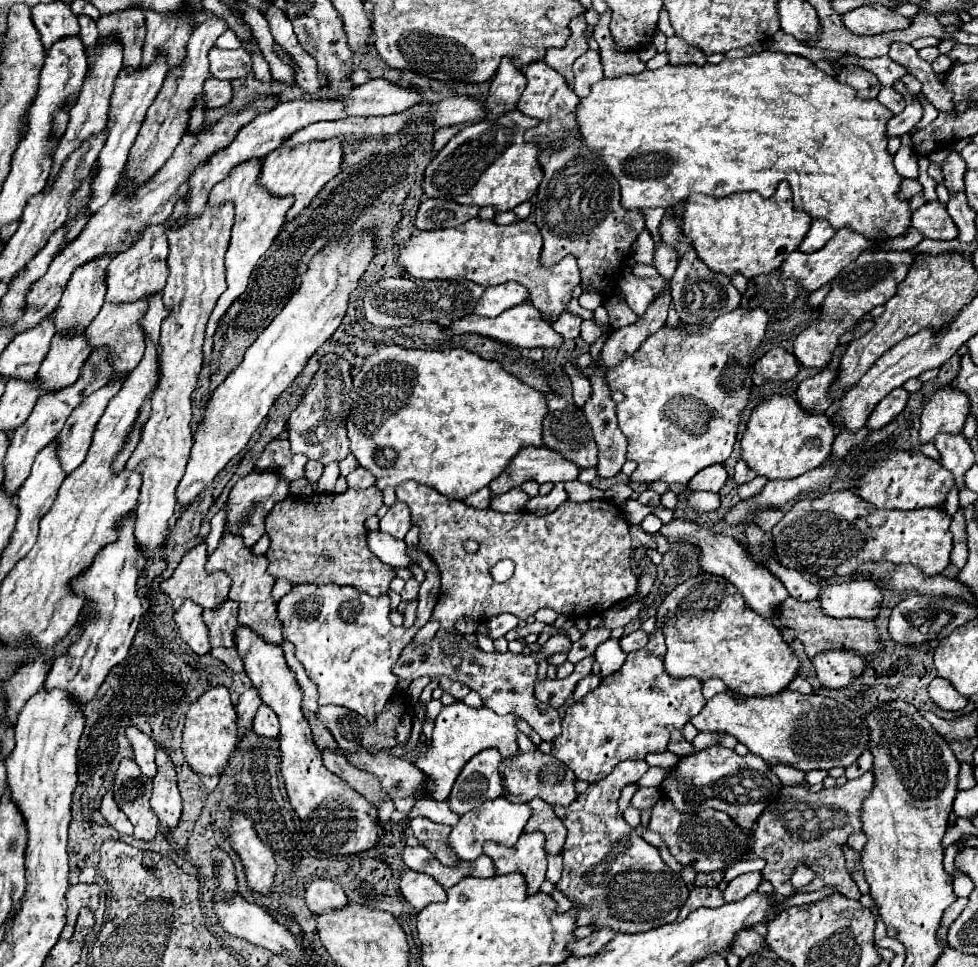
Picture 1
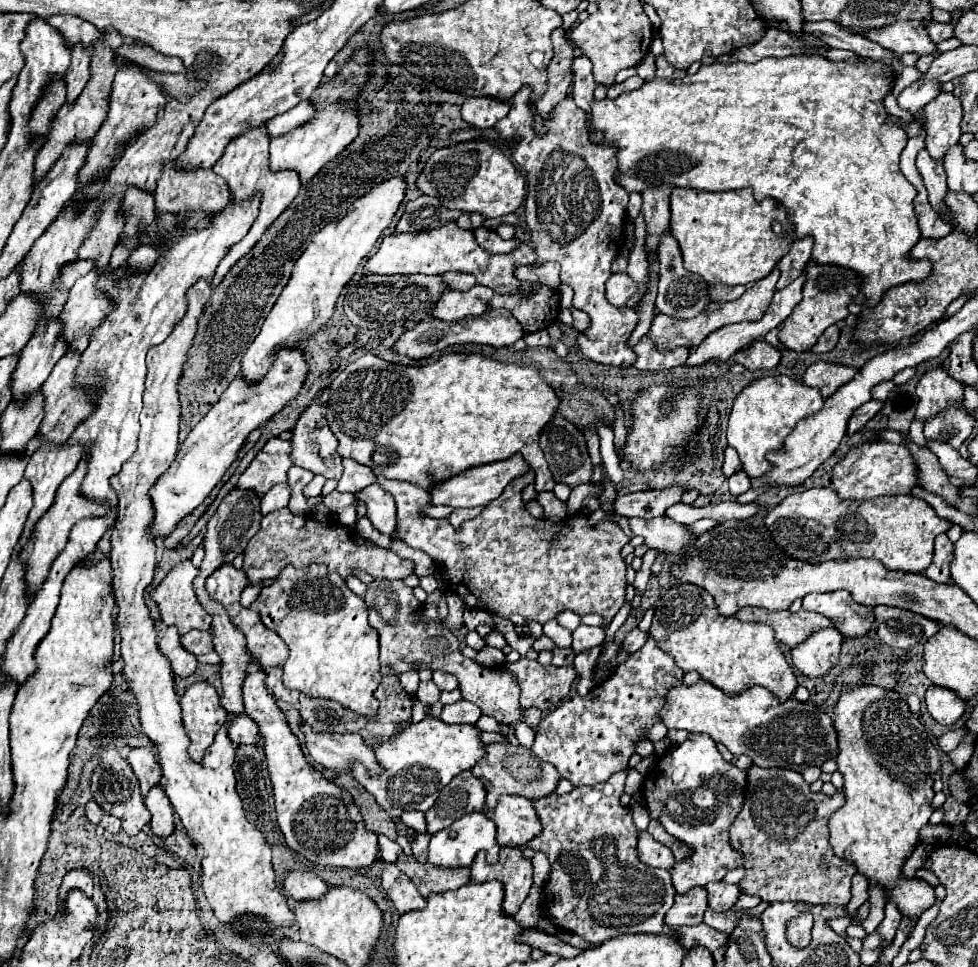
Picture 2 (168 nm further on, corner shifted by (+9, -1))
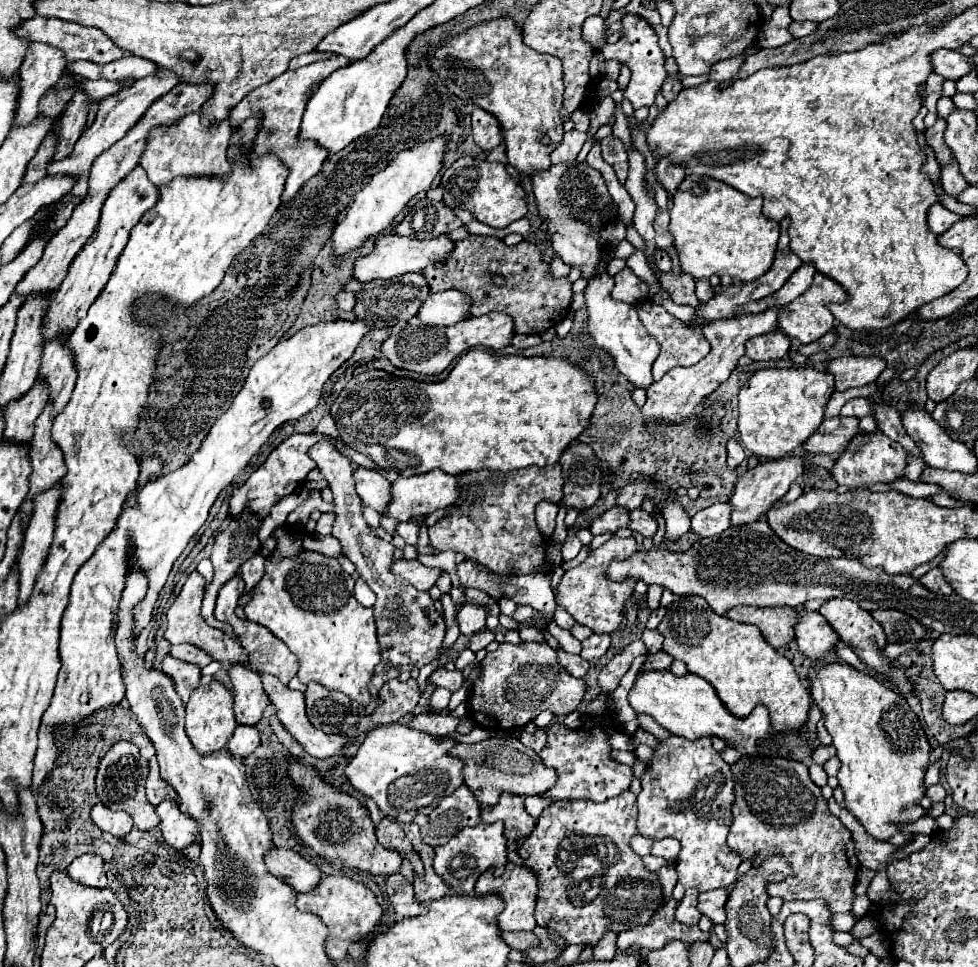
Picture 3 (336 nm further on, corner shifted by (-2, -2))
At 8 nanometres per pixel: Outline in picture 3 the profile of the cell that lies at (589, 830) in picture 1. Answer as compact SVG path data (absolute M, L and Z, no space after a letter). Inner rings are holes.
M629 789L603 803L575 799L555 801L543 809L533 835L519 849L539 879L537 925L559 933L567 943L597 945L609 931L629 931L653 919L665 903L663 887L657 873L649 871L629 845L637 835L635 825L637 805Z

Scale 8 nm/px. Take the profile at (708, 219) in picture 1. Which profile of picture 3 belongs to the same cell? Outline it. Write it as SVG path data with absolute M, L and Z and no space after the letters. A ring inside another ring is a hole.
M687 175L683 183L679 185L677 193L671 199L671 223L669 231L675 237L675 245L679 249L679 261L683 273L689 273L693 279L705 279L711 275L731 275L739 281L751 283L753 279L759 279L769 271L773 265L773 255L777 253L777 241L779 241L779 223L767 219L763 215L763 199L761 197L747 197L741 191L735 191L733 187L701 175Z

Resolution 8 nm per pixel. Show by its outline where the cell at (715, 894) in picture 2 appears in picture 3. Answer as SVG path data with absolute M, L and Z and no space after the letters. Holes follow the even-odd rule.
M729 887L725 889L713 889L699 895L699 909L703 915L707 915L715 925L725 923L725 903L729 897Z

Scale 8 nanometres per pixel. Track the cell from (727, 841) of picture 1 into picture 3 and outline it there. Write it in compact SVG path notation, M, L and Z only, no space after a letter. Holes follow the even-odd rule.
M661 839L661 841L655 841L651 847L651 855L665 857L671 863L677 859L679 851L681 851L681 845L677 843L677 839Z

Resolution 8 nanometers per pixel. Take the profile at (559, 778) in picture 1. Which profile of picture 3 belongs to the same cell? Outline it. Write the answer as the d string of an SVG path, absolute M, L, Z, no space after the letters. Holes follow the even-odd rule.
M491 737L473 745L455 745L451 749L451 755L465 761L465 785L485 807L495 805L505 791L523 797L541 795L549 791L549 787L553 787L553 783L557 781L557 771L545 767L545 763L541 763L541 757L533 749L525 747L519 739Z

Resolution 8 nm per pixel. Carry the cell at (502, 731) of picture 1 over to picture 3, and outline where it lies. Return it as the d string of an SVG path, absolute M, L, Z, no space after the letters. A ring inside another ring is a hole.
M403 723L377 727L367 733L363 743L359 745L357 755L347 763L343 775L363 795L373 797L377 807L383 811L383 815L387 815L389 819L395 819L399 823L411 823L413 817L419 813L429 815L429 811L433 811L433 807L437 807L437 803L441 803L441 799L445 799L445 795L451 795L463 783L463 765L465 763L461 759L449 755L449 749L453 749L455 745L457 745L457 741L451 737L429 735L425 731L407 727Z

